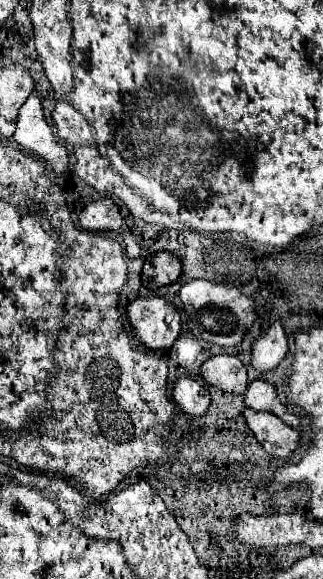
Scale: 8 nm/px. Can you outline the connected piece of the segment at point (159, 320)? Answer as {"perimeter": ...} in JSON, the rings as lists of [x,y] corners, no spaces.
{"perimeter":[[[163,297],[131,301],[127,305],[127,317],[137,339],[151,349],[169,349],[181,333],[181,313]]]}

